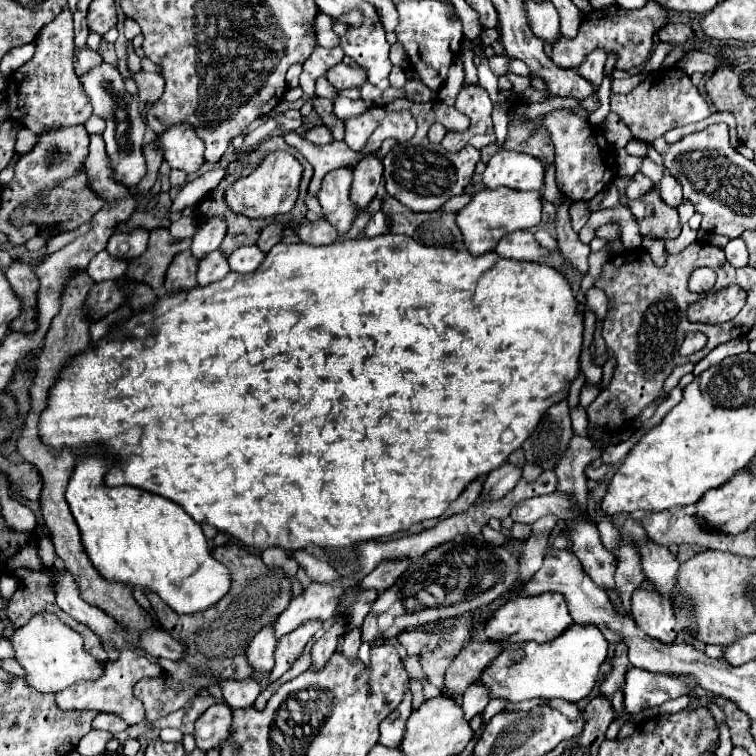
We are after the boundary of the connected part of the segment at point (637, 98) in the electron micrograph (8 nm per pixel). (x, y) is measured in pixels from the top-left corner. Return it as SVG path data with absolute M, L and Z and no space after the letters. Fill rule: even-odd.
M659 68L657 72L647 74L629 94L611 94L611 112L627 122L637 140L649 144L671 128L705 120L711 114L711 106L681 68Z

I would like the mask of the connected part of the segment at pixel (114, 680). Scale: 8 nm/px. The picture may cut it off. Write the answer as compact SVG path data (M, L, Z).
M123 650L117 660L109 662L103 676L97 680L79 680L67 690L55 694L55 704L59 710L95 710L95 712L109 712L125 720L129 726L139 724L145 720L143 704L133 696L133 678L149 678L163 674L159 664L149 662L149 658L139 656L135 650Z

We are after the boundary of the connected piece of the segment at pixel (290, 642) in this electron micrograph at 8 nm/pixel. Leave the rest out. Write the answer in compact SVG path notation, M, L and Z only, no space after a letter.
M309 620L305 624L301 624L297 630L293 630L291 634L285 634L279 642L277 642L277 650L275 650L275 668L271 670L271 680L277 680L281 674L285 674L293 662L301 656L305 644L313 638L313 634L321 628L319 620Z

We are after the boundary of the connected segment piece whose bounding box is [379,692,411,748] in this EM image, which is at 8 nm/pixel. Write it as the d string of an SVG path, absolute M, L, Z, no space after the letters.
M411 692L405 694L405 700L399 704L395 712L391 712L379 726L379 744L387 748L399 748L399 742L405 734L405 722L411 714Z

